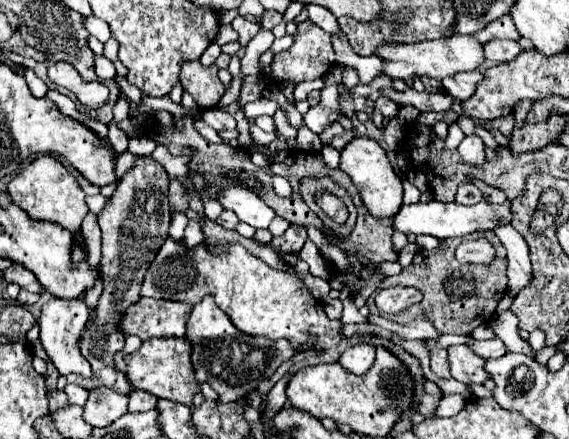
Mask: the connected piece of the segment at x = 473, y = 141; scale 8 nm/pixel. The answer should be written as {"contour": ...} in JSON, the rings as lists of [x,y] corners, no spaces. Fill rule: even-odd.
{"contour":[[[478,135],[464,137],[464,141],[458,145],[458,153],[470,167],[482,167],[484,163],[484,142]]]}

